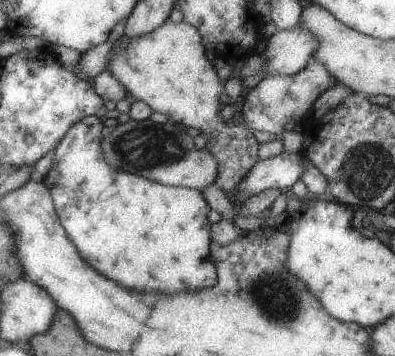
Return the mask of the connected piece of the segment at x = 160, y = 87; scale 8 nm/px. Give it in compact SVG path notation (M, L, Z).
M167 19L146 36L132 40L124 40L124 36L120 36L112 46L107 70L135 101L146 104L152 112L164 115L176 126L206 138L206 152L210 152L216 160L214 183L226 194L230 203L238 205L236 188L256 164L259 144L250 130L237 119L223 122L219 117L223 81L217 77L213 64L206 60L204 53L196 28Z

